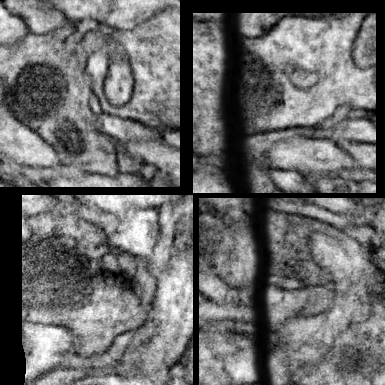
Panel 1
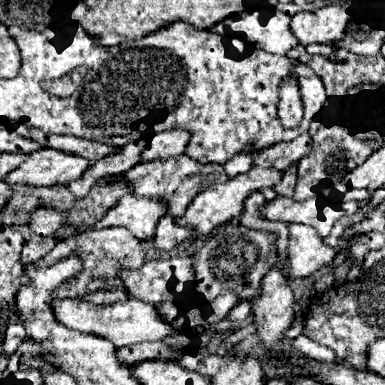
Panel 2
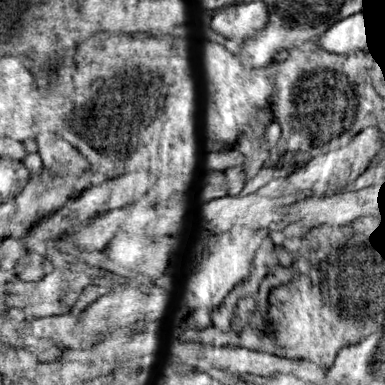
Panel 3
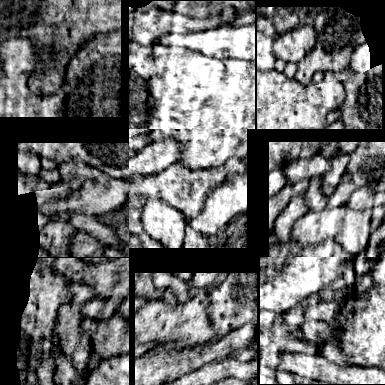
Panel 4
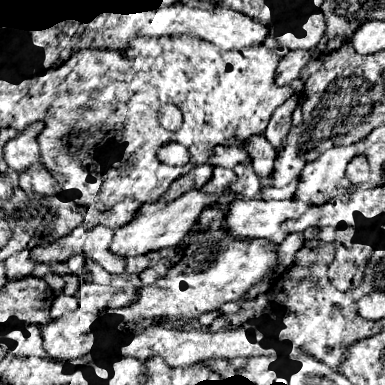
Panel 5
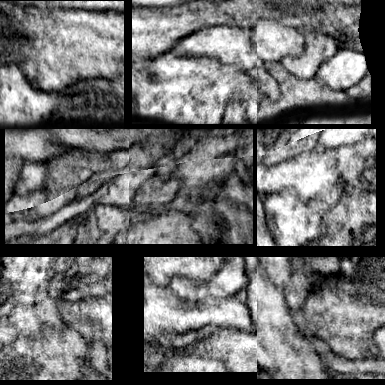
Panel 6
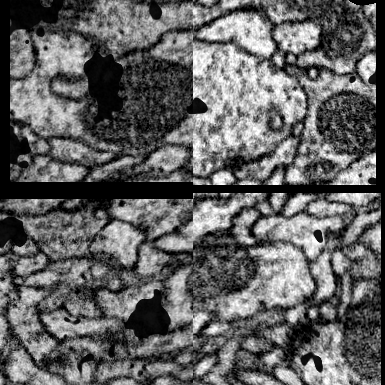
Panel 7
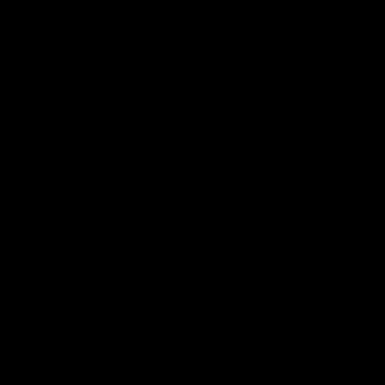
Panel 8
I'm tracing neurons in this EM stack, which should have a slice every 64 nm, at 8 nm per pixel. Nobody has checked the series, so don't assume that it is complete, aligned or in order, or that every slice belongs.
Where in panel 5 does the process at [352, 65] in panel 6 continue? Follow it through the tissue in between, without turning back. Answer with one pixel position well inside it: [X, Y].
[374, 37]

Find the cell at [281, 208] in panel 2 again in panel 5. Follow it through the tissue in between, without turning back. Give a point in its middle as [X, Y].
[249, 218]

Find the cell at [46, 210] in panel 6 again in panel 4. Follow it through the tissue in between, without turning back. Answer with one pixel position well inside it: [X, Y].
[86, 250]

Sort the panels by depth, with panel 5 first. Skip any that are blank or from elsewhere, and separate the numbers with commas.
5, 3, 4, 7, 2, 1, 6

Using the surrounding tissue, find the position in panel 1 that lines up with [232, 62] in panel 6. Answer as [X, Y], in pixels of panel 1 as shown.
[124, 20]

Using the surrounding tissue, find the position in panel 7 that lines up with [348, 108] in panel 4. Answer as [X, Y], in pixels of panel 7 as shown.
[307, 123]

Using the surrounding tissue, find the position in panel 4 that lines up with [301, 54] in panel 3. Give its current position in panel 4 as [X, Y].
[333, 74]

